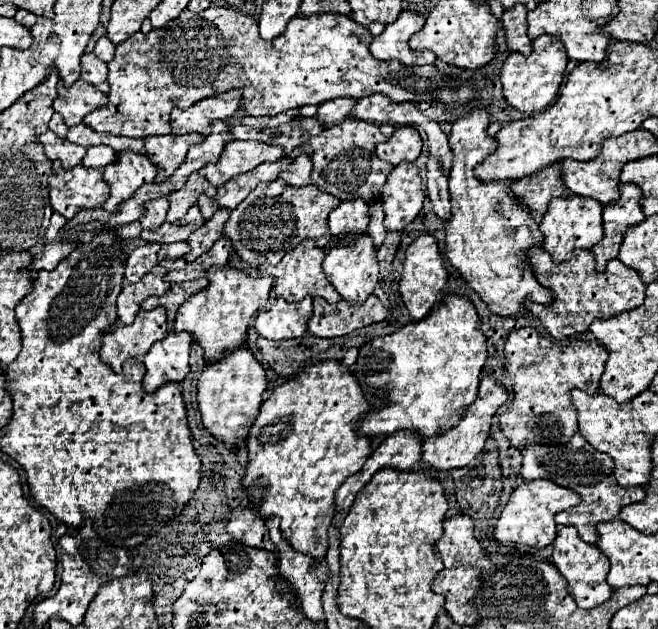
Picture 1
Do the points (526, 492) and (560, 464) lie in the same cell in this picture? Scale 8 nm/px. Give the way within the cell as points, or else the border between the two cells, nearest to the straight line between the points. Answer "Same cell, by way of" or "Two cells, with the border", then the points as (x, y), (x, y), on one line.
Two cells, with the border (520, 480), (544, 479), (555, 482), (560, 486), (565, 486), (580, 495), (581, 502), (577, 506), (558, 512), (554, 516), (558, 526)

